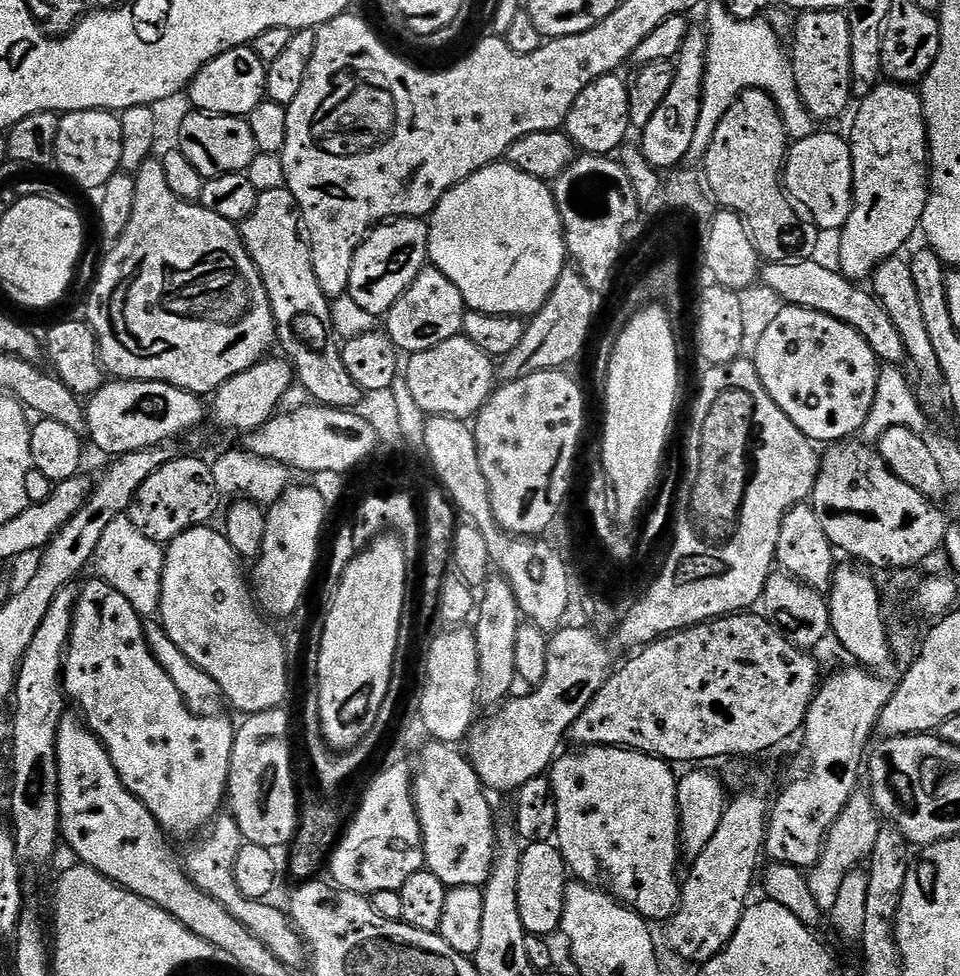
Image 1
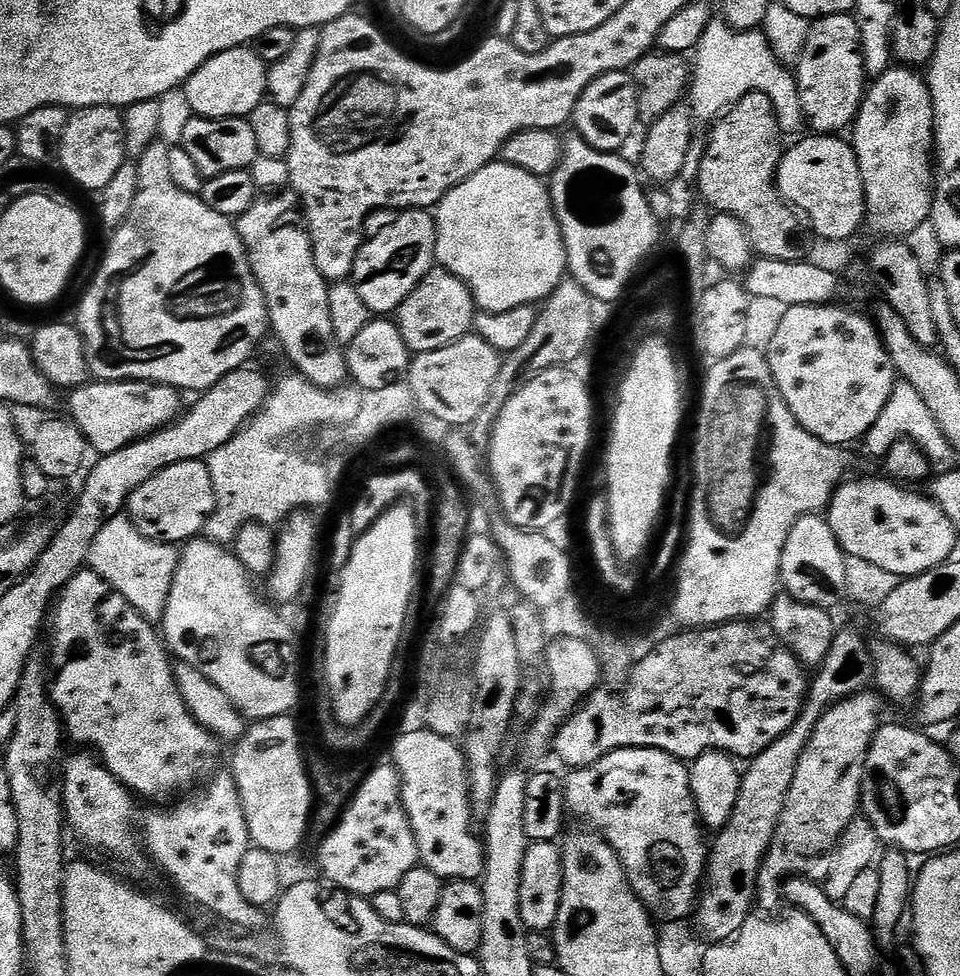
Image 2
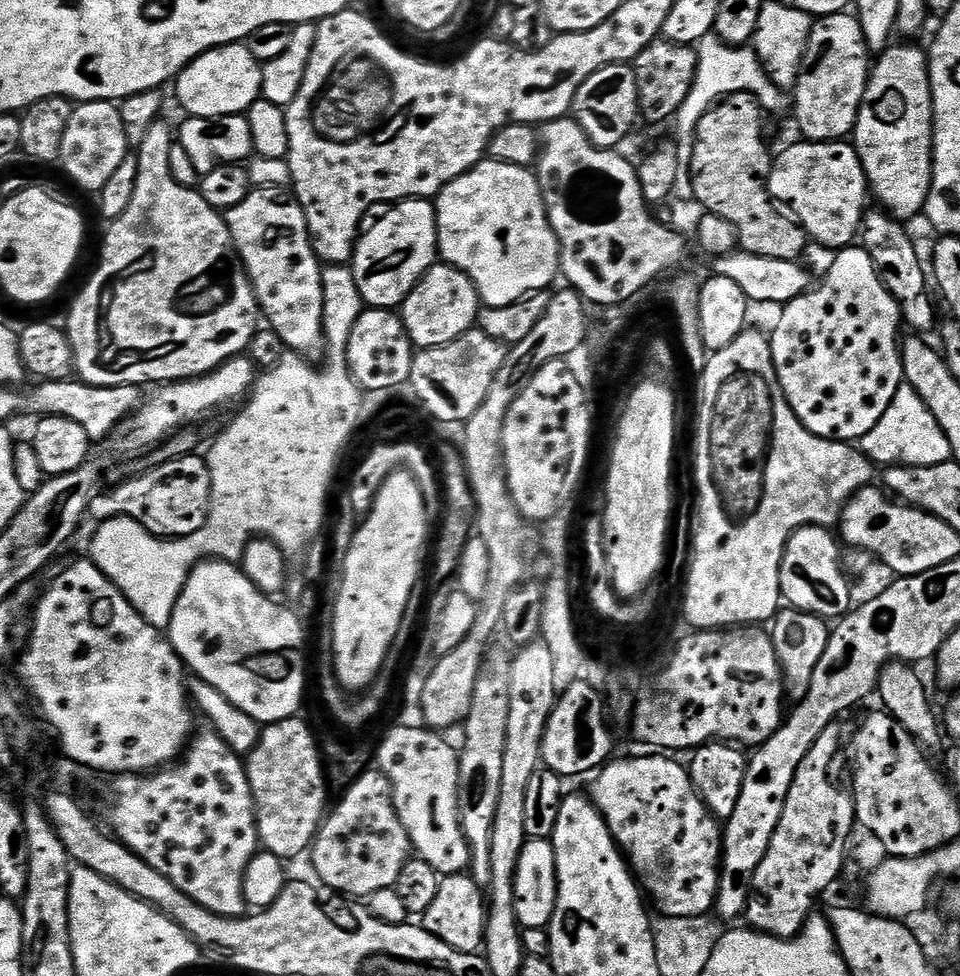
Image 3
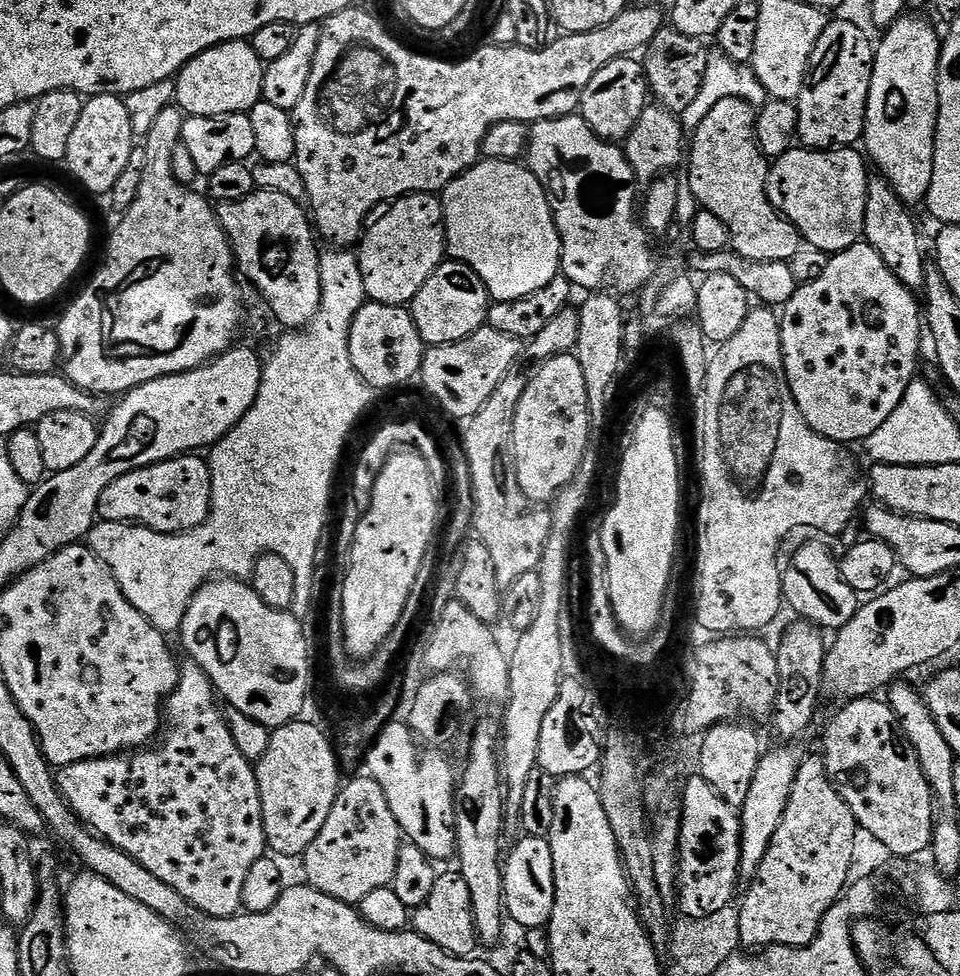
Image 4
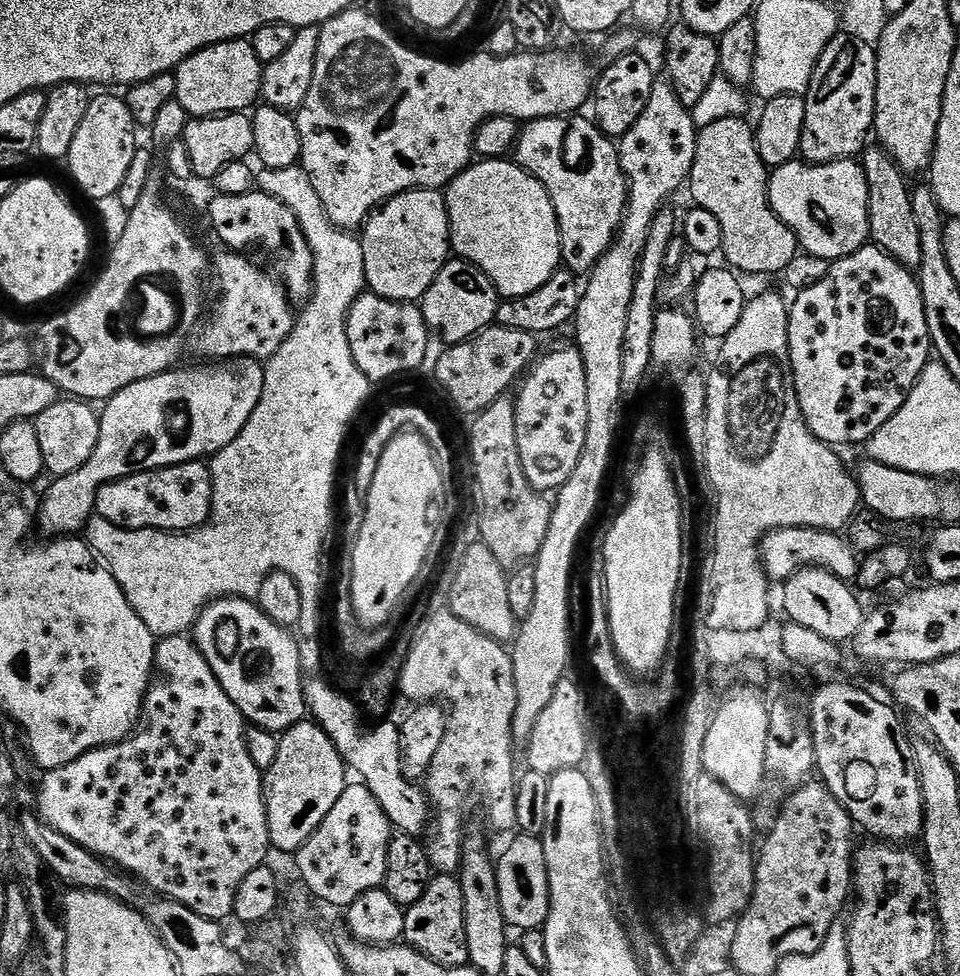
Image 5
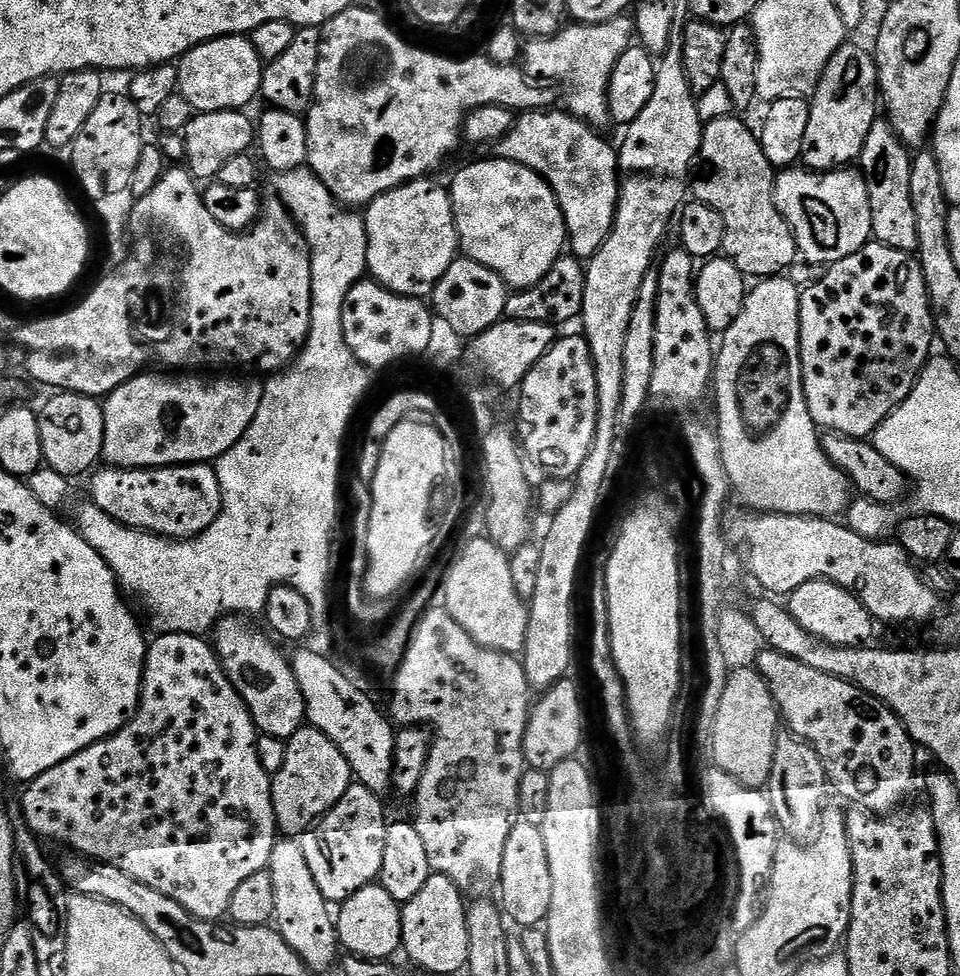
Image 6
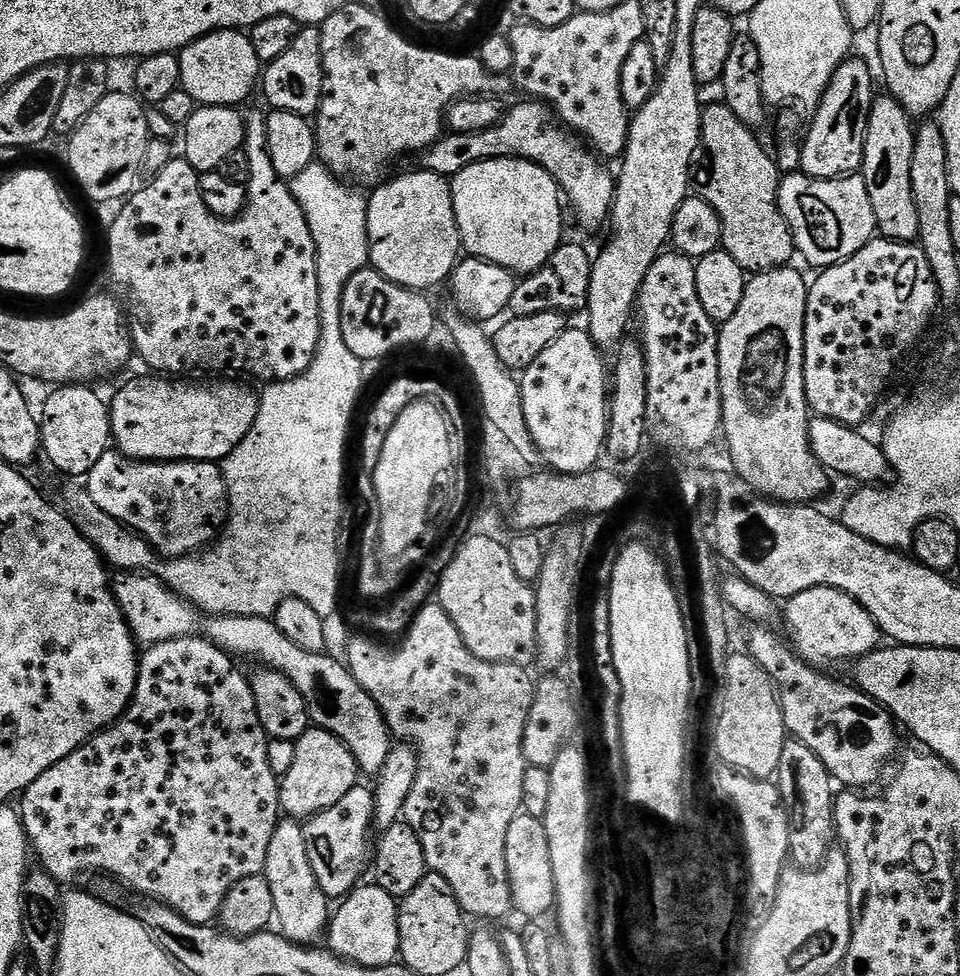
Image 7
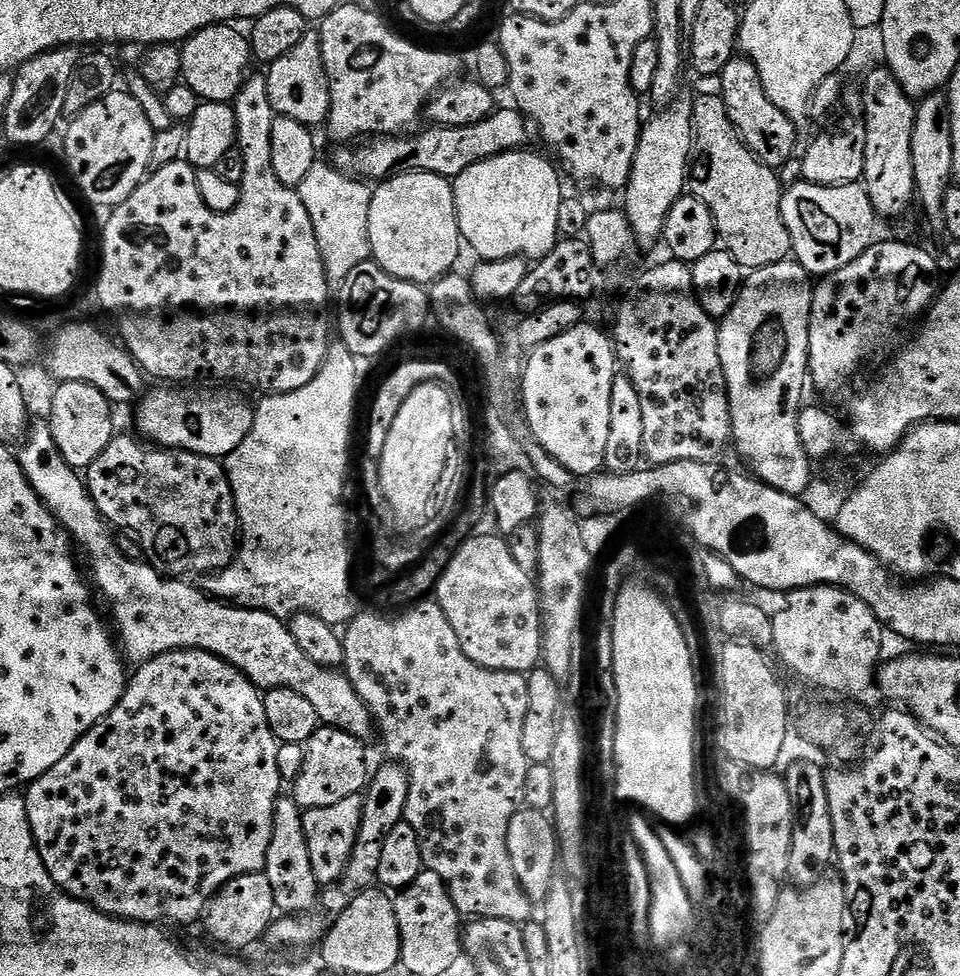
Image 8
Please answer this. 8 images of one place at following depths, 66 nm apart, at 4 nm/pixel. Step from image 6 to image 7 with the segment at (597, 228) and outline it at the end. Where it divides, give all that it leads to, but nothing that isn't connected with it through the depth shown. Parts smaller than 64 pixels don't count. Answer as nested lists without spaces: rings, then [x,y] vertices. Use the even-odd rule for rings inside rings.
[[[531,98],[521,99],[521,104],[509,107],[498,123],[490,130],[478,134],[458,134],[449,131],[441,135],[429,148],[419,153],[419,167],[445,178],[457,176],[466,166],[497,158],[529,160],[542,166],[559,186],[561,193],[572,203],[576,216],[584,228],[600,228],[609,223],[612,201],[616,198],[616,180],[608,173],[603,159],[597,156],[579,136],[560,123],[547,104]]]

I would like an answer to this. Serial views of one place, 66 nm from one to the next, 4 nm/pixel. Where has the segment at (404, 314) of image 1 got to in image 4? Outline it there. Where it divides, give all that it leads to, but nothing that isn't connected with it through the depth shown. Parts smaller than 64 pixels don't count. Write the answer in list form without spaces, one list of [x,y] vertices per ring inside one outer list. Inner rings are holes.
[[[445,259],[426,278],[422,290],[418,290],[412,299],[410,311],[414,318],[414,326],[418,326],[418,334],[425,345],[449,344],[458,342],[479,328],[485,327],[488,319],[490,297],[482,278],[474,274],[474,270],[463,260]]]

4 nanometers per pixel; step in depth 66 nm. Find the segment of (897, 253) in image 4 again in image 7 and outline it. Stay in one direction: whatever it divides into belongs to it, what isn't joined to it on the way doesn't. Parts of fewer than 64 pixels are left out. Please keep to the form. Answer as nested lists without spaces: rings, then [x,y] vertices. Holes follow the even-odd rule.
[[[877,95],[868,115],[868,129],[864,135],[862,175],[874,206],[877,233],[886,240],[919,241],[918,209],[914,206],[914,190],[910,186],[910,161],[914,158],[913,117],[893,96]]]

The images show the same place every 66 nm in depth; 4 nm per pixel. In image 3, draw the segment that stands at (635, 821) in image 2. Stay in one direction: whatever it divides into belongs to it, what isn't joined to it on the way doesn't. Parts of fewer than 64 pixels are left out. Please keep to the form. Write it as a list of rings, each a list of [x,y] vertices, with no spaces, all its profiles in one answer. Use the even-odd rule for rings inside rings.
[[[668,754],[632,760],[613,759],[591,777],[593,780],[590,799],[608,824],[612,837],[622,849],[650,900],[652,895],[652,900],[656,903],[655,911],[659,915],[678,919],[708,916],[713,911],[716,892],[720,888],[724,829],[721,821],[717,820],[716,815],[704,804],[704,799],[692,784],[692,776],[687,767],[676,760],[679,759]]]

